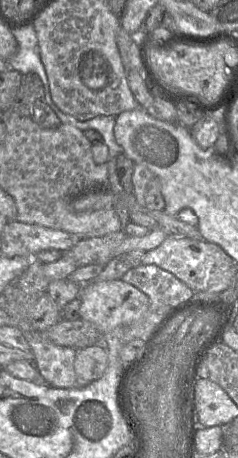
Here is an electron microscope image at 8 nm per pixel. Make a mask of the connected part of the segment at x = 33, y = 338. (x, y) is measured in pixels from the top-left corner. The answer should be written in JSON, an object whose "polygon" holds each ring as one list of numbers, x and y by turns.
{"polygon":[[23,332,34,356,34,364,39,374,46,380,46,385,54,388,81,388,89,384,89,381,80,379,74,370,74,360,77,350,72,347,56,345,42,338,40,332]]}

